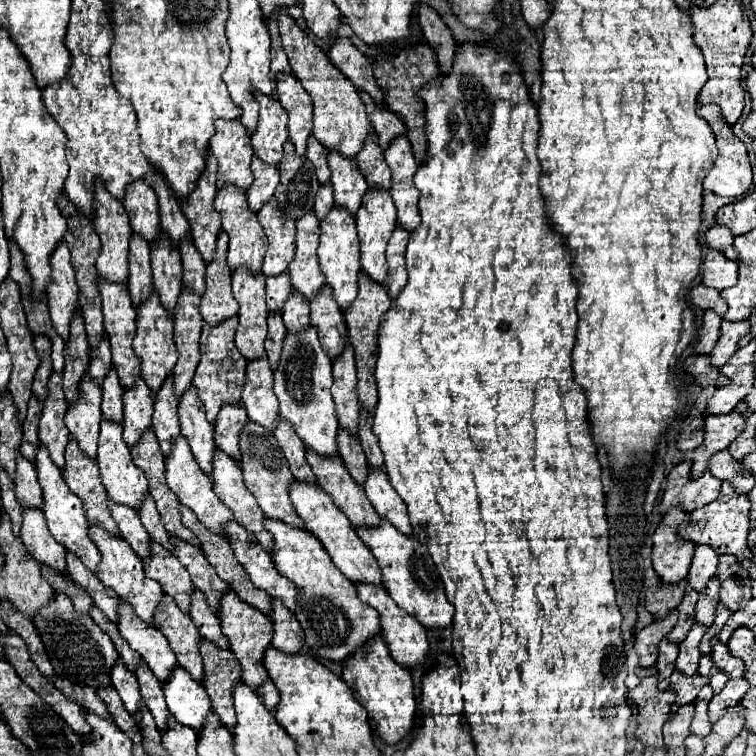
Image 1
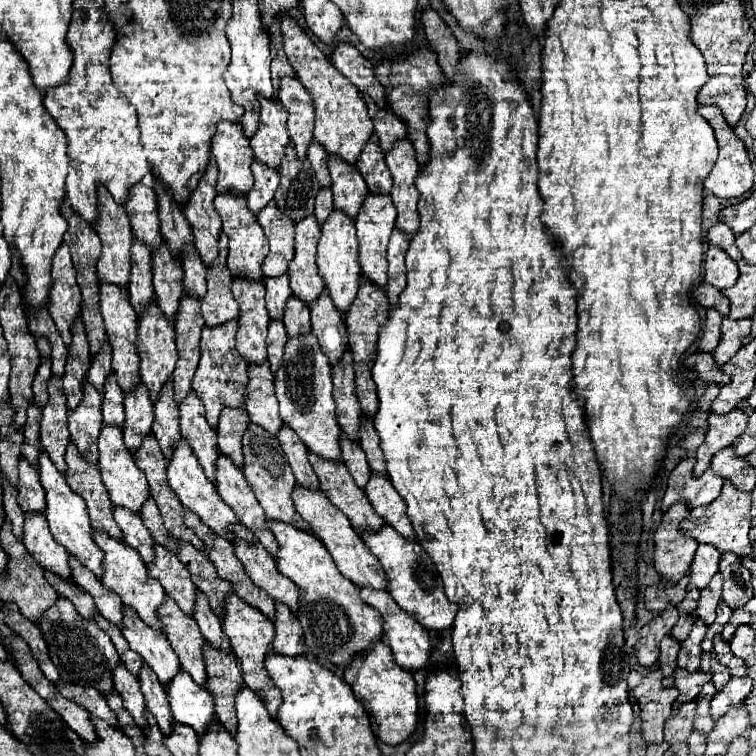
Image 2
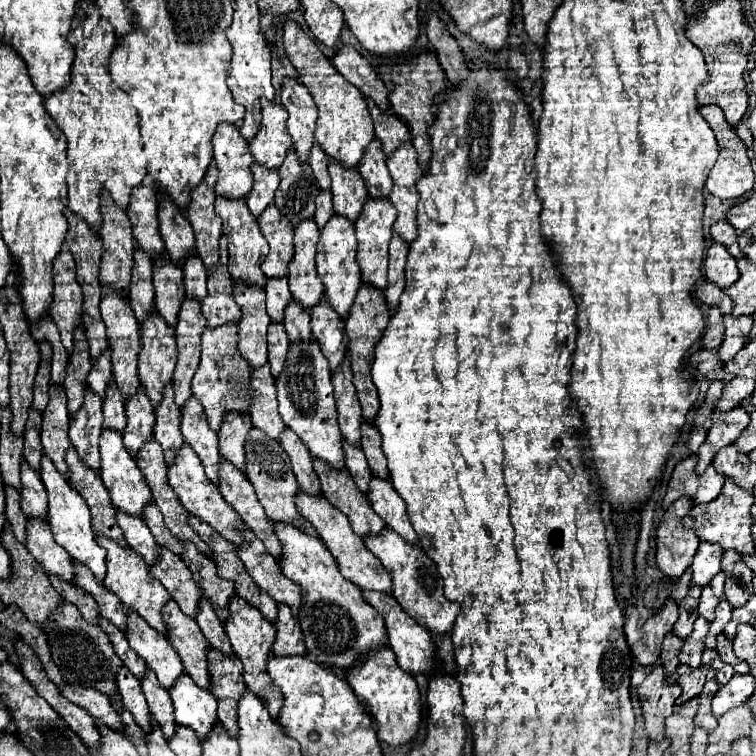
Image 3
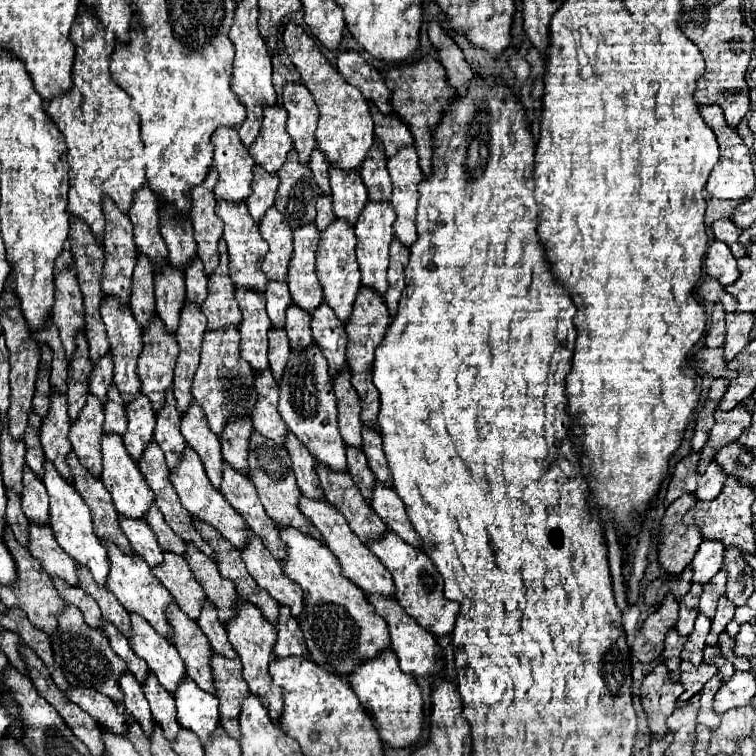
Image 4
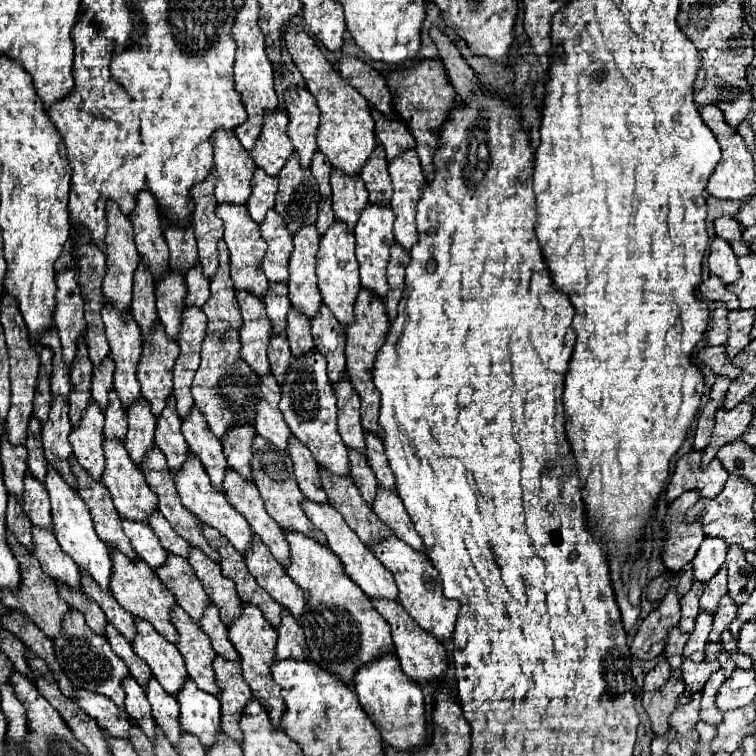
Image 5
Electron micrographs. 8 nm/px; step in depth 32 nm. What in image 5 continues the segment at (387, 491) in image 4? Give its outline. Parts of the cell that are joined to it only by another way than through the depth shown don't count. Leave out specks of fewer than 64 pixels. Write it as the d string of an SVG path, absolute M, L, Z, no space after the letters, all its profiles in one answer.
M378 488L378 494L376 494L376 500L374 500L372 508L378 514L378 518L384 524L388 524L400 540L404 540L408 546L416 548L420 554L424 554L422 538L414 530L414 524L412 524L410 516L406 514L406 510L402 506L402 500L396 492L388 492L388 490Z

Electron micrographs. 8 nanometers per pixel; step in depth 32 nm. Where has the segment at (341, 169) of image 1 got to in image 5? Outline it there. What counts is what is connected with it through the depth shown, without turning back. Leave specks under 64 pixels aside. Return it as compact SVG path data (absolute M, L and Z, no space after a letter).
M332 170L332 208L338 222L344 222L352 232L360 212L368 206L368 190L360 176L346 176L340 170Z

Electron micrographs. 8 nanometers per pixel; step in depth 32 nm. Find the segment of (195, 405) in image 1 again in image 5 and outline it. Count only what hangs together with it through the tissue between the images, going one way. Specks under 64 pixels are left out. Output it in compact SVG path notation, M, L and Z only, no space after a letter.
M192 408L190 418L182 422L182 434L188 442L190 452L196 454L200 462L204 464L214 490L222 492L222 482L226 476L228 460L222 452L222 444L218 442L218 438L214 438L214 434L210 434L206 420L202 418L202 414L198 414L198 408Z

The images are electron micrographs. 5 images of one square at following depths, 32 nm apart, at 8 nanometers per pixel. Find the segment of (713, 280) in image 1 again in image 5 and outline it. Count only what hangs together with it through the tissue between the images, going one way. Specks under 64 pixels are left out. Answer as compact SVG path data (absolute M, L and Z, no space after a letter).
M716 238L710 246L710 256L708 256L708 266L710 272L724 278L726 284L732 284L740 278L740 270L738 270L738 262L736 262L736 254L732 252L730 244L722 238Z

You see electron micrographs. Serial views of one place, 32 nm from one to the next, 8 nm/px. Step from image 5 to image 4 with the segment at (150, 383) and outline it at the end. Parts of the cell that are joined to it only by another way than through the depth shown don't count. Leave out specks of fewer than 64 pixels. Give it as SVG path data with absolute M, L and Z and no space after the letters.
M154 318L148 324L142 338L144 338L144 350L138 358L138 378L142 382L142 394L148 396L148 400L152 402L152 410L160 412L166 400L166 390L172 386L172 370L178 358L178 344L176 344L176 338L166 332L160 318Z

